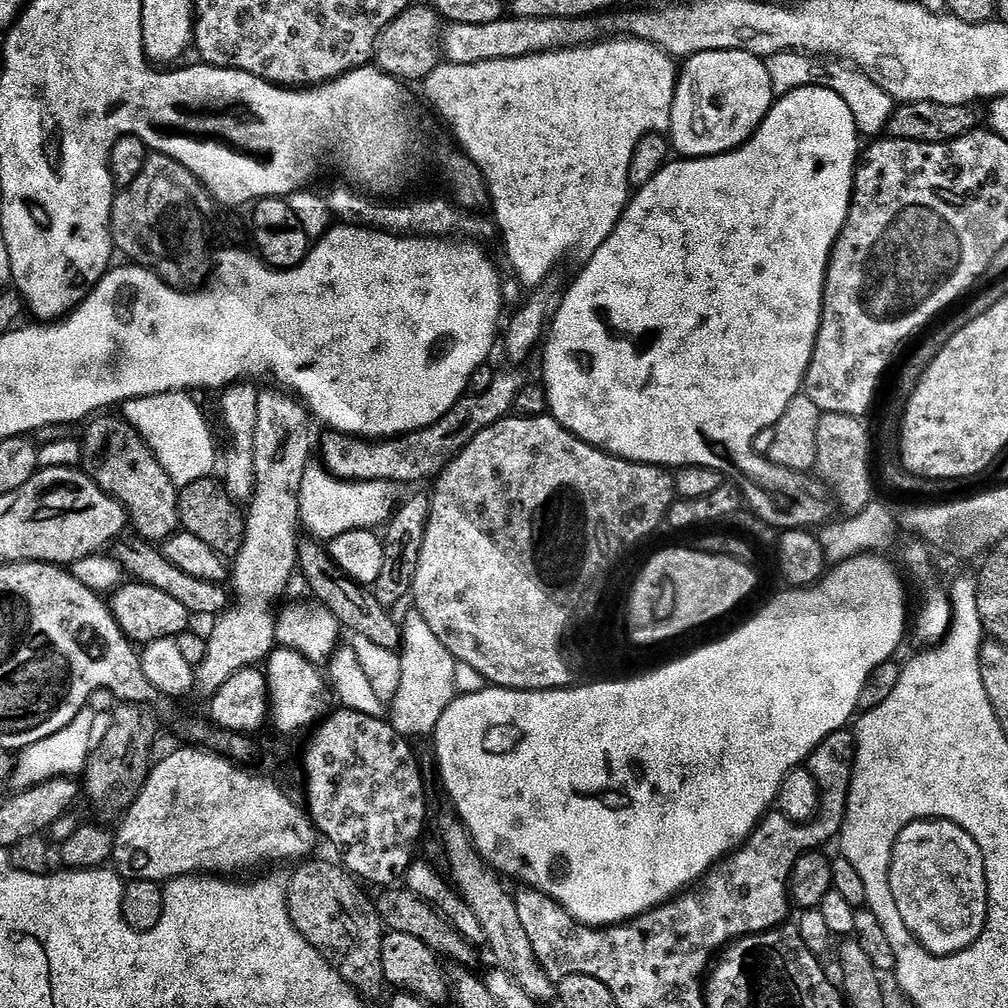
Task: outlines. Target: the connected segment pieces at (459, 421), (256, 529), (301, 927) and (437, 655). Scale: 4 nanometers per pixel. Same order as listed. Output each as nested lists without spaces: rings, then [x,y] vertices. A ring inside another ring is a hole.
[[[497,371],[494,382],[484,392],[465,394],[460,401],[440,420],[420,428],[416,432],[407,432],[405,436],[395,438],[361,438],[343,434],[328,434],[318,444],[318,454],[323,467],[339,480],[387,480],[397,485],[412,484],[415,480],[428,480],[440,475],[451,460],[455,460],[470,441],[482,430],[494,426],[505,419],[514,409],[514,398],[518,390],[526,383],[526,376],[520,372]]]
[[[277,387],[258,391],[258,426],[254,430],[254,474],[256,488],[252,499],[247,501],[244,517],[244,541],[234,557],[234,580],[236,576],[236,592],[240,601],[233,603],[219,616],[215,617],[212,633],[208,636],[208,645],[204,648],[204,657],[195,665],[195,691],[201,692],[205,698],[215,696],[216,691],[234,674],[244,668],[260,666],[267,661],[277,647],[276,623],[277,613],[272,613],[272,603],[288,588],[288,583],[298,572],[299,547],[301,545],[302,525],[300,523],[300,491],[304,471],[309,467],[308,454],[313,453],[314,444],[308,441],[308,420],[310,413],[295,395]]]
[[[309,858],[299,865],[300,868],[292,876],[292,881],[287,881],[288,913],[290,922],[318,950],[324,955],[331,968],[341,976],[350,987],[355,988],[361,997],[376,996],[386,988],[384,971],[382,970],[382,942],[386,935],[384,924],[376,912],[373,901],[363,892],[365,889],[354,879],[351,872],[345,870],[339,863],[331,864],[328,860]]]
[[[409,610],[402,616],[398,655],[402,678],[398,682],[398,694],[394,694],[390,705],[390,723],[401,736],[431,737],[442,714],[446,714],[458,695],[454,686],[456,659],[452,657],[450,650],[446,650],[446,646],[442,646],[438,634],[430,630],[426,618],[422,618],[422,614],[415,610]]]

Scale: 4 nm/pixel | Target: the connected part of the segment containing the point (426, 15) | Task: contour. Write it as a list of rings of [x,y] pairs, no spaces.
[[[413,3],[382,34],[376,43],[375,67],[405,82],[423,82],[442,60],[442,20],[427,3]]]

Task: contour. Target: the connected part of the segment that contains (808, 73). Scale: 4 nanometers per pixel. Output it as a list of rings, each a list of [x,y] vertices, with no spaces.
[[[779,52],[765,59],[767,73],[770,74],[773,95],[781,96],[795,89],[815,87],[821,84],[843,98],[854,114],[857,131],[866,138],[874,138],[881,135],[886,129],[889,118],[895,112],[896,102],[892,96],[881,88],[873,78],[846,62],[829,61],[822,66],[817,57],[802,52]]]

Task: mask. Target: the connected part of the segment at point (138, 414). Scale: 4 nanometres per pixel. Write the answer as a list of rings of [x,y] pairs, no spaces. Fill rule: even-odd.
[[[187,391],[163,392],[157,396],[139,396],[133,400],[125,400],[122,415],[134,430],[150,446],[158,462],[170,474],[177,486],[190,482],[207,480],[218,468],[218,452],[216,456],[216,440],[212,437],[212,428],[204,417],[204,412],[191,400]]]

